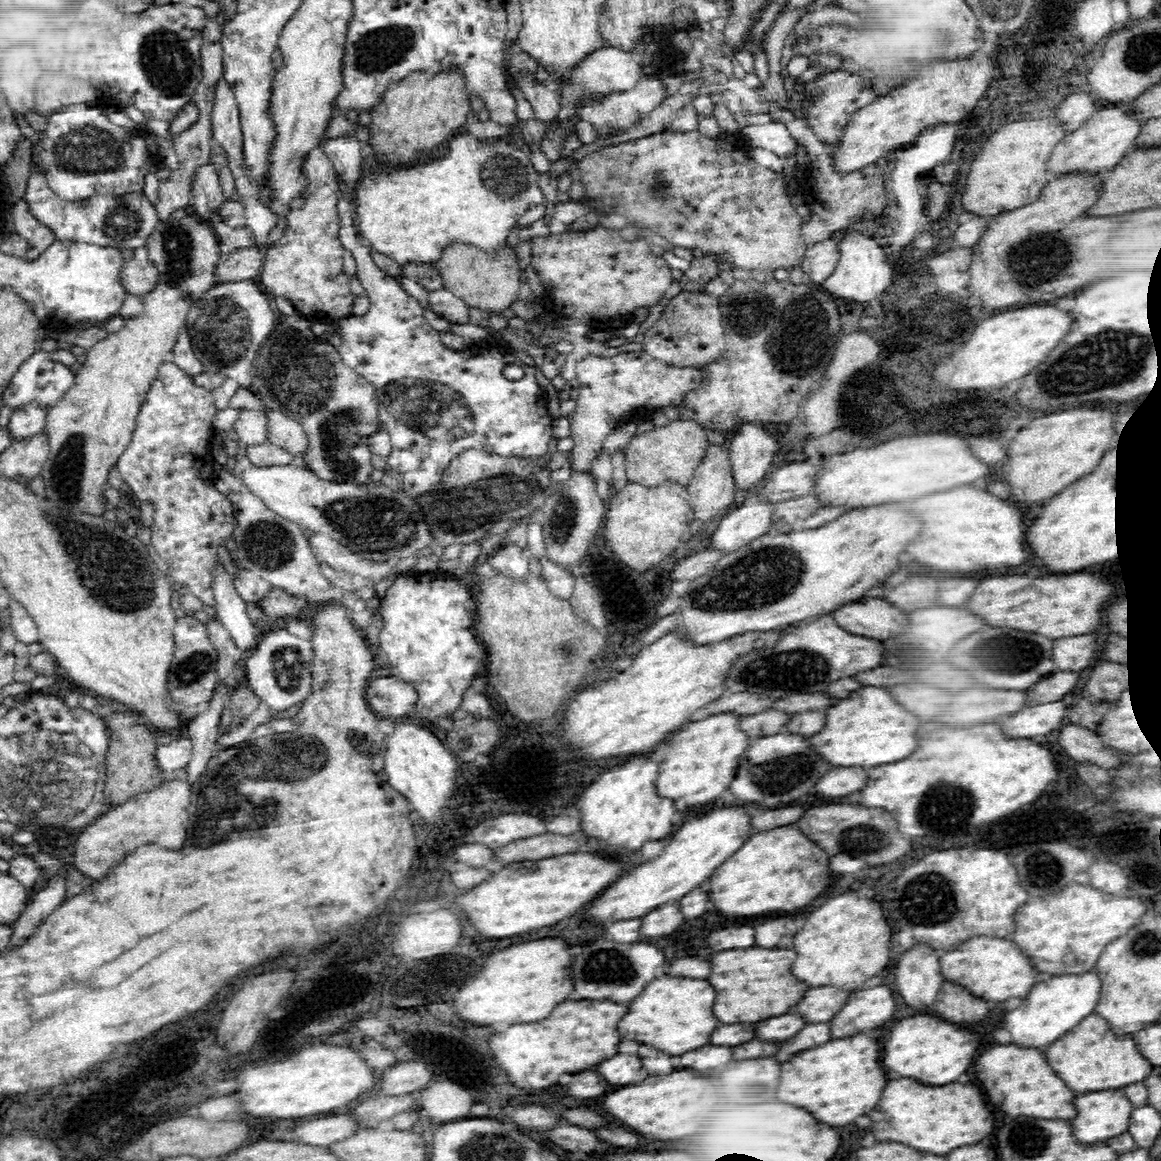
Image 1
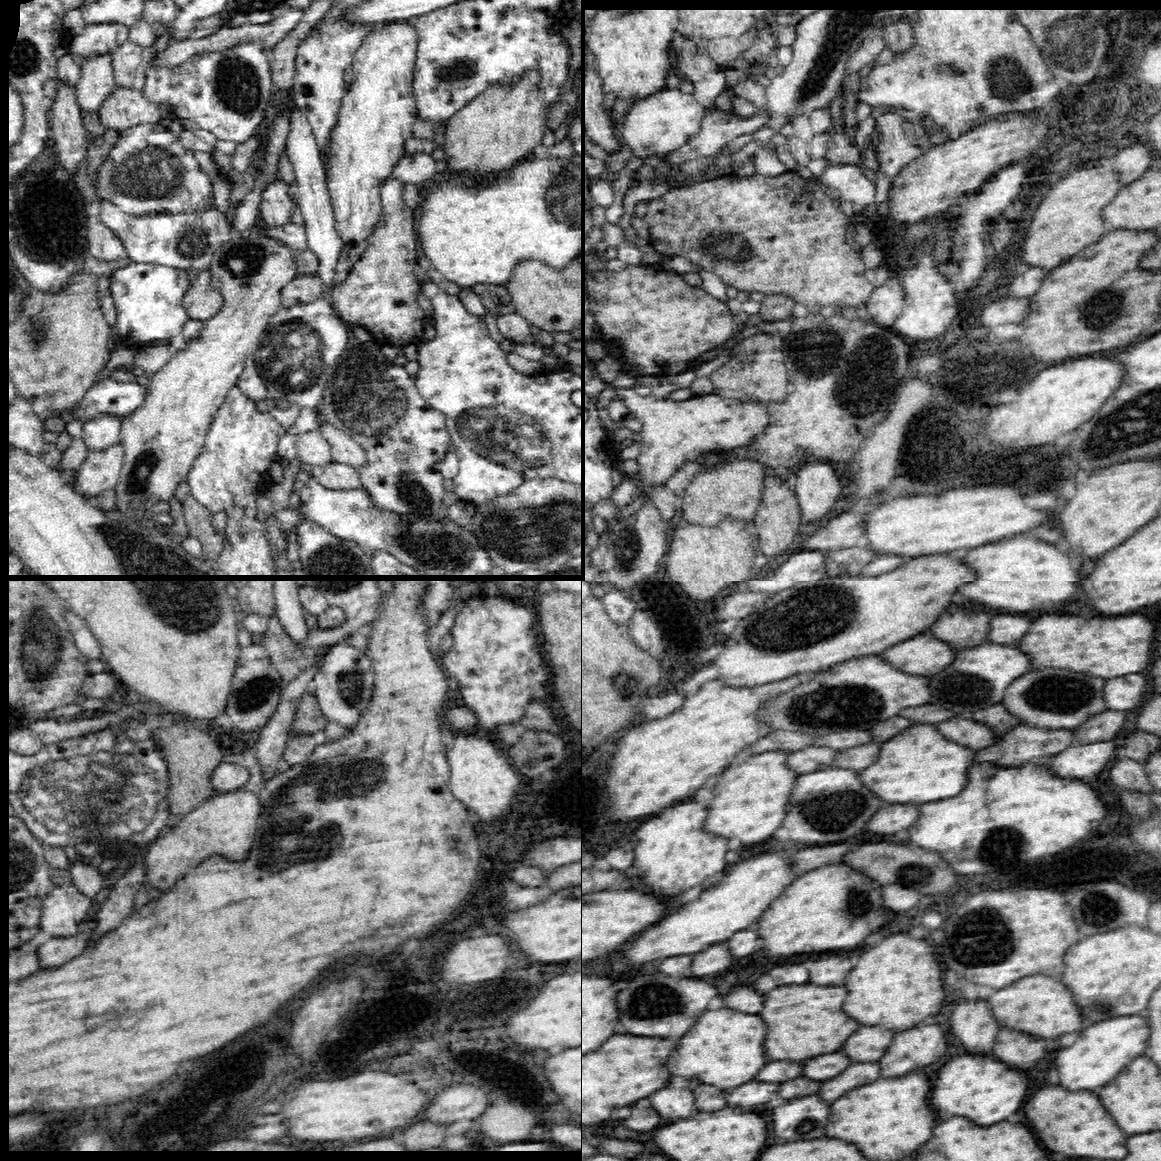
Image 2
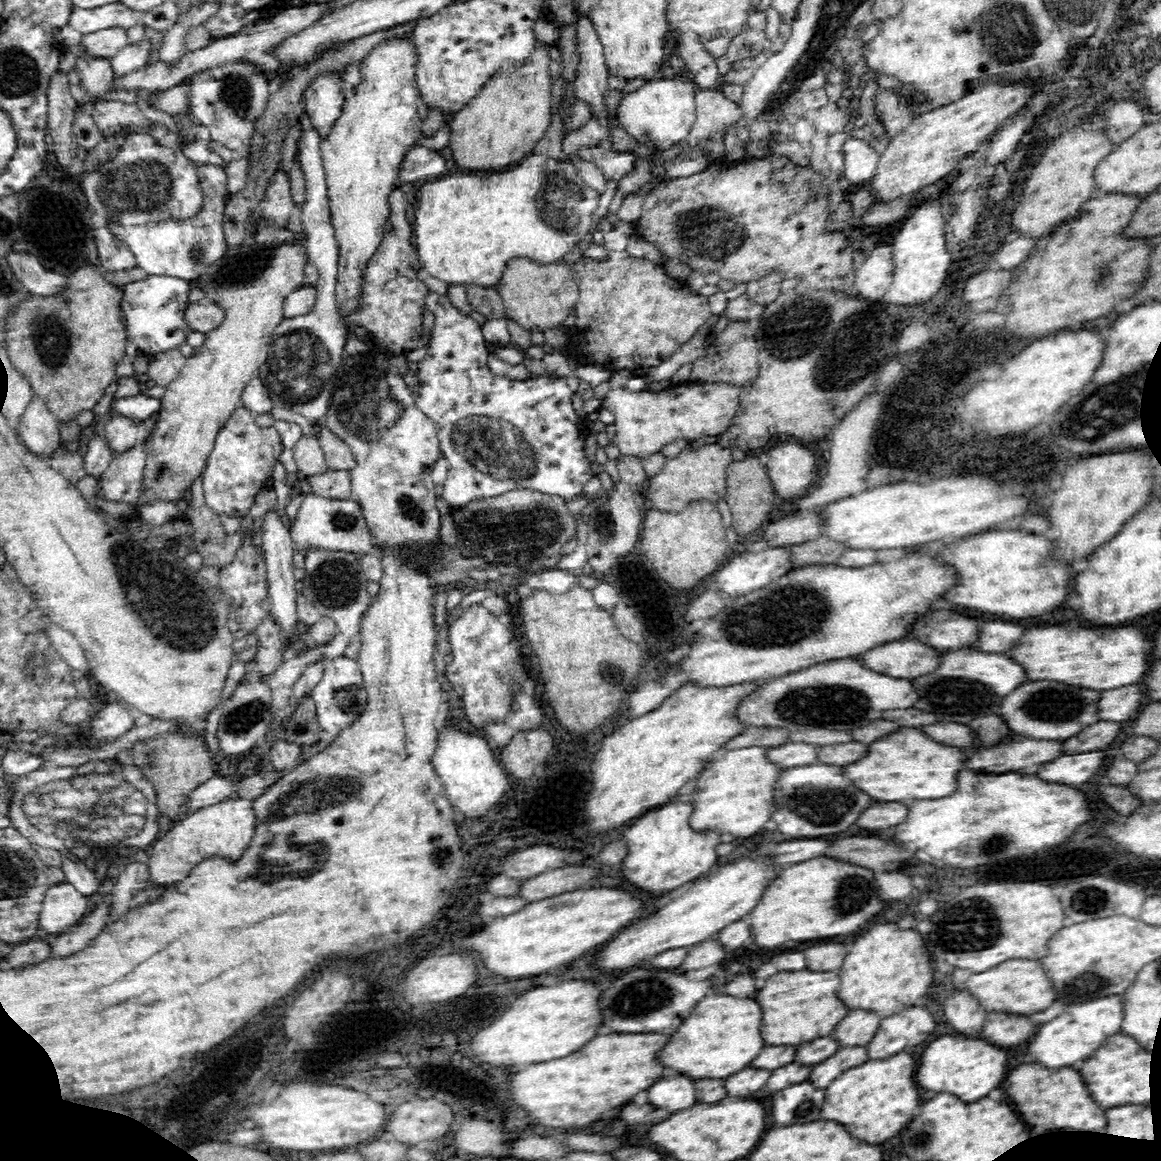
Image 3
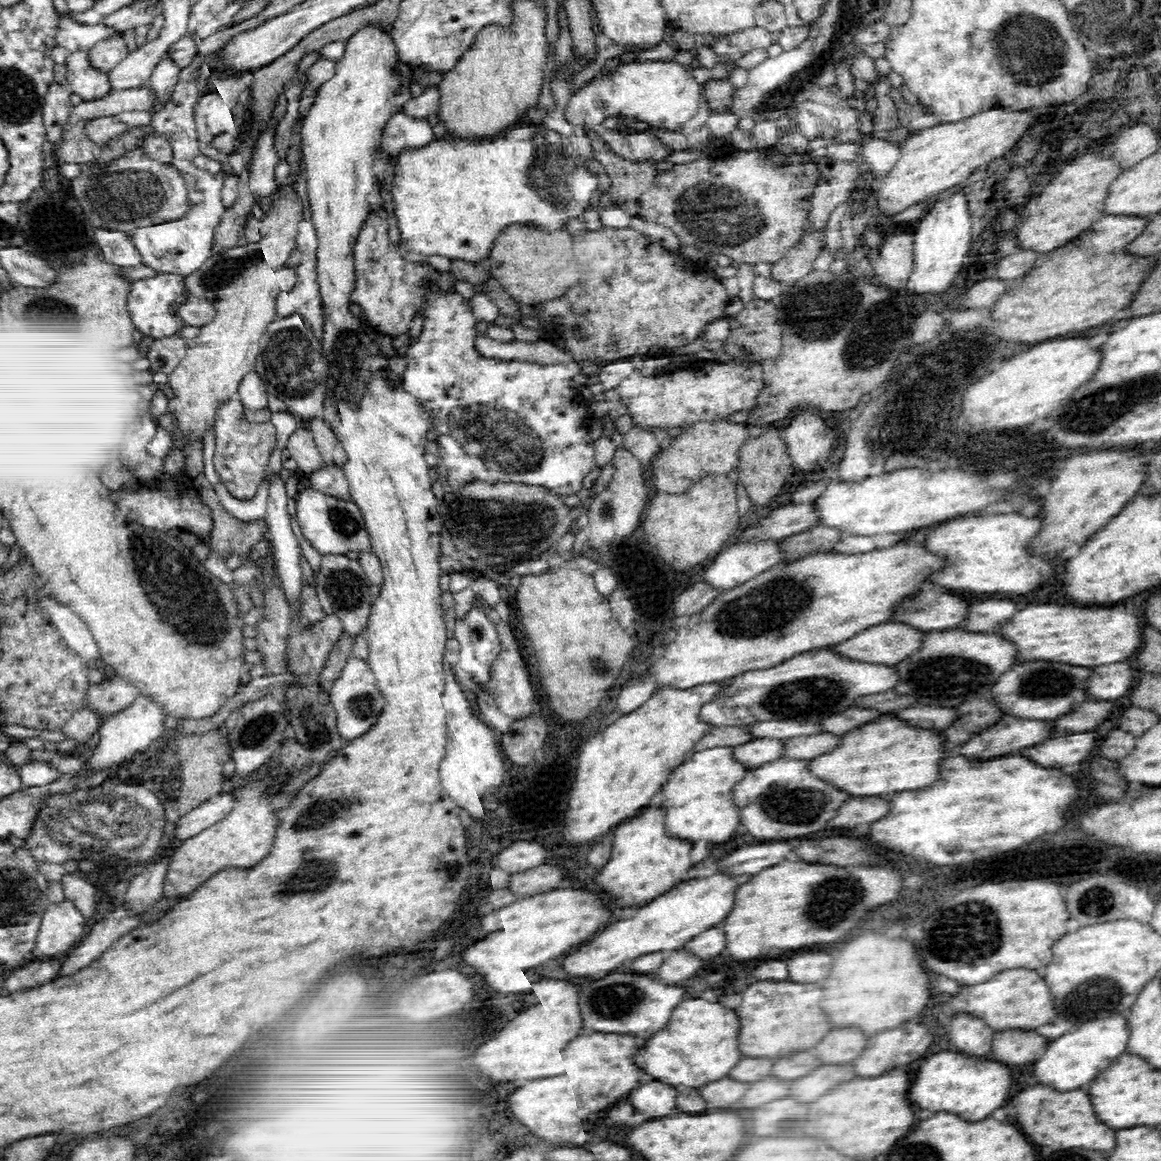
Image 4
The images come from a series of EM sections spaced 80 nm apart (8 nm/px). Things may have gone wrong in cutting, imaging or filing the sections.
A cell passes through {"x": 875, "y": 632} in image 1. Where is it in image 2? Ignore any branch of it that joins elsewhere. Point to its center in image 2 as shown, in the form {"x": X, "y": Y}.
{"x": 924, "y": 654}

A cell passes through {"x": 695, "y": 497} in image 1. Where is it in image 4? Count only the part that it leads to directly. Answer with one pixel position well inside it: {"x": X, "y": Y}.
{"x": 764, "y": 468}

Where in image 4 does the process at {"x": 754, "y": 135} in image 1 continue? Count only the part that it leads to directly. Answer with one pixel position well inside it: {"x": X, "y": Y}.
{"x": 881, "y": 157}

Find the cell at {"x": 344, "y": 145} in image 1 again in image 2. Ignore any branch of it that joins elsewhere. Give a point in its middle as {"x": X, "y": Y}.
{"x": 417, "y": 169}

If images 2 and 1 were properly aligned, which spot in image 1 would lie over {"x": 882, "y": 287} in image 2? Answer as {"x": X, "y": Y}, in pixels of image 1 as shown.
{"x": 815, "y": 242}

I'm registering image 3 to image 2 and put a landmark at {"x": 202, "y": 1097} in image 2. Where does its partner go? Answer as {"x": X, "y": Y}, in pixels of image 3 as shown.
{"x": 202, "y": 1094}

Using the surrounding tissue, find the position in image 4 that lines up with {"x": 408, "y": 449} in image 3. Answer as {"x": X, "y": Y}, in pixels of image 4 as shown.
{"x": 400, "y": 433}

